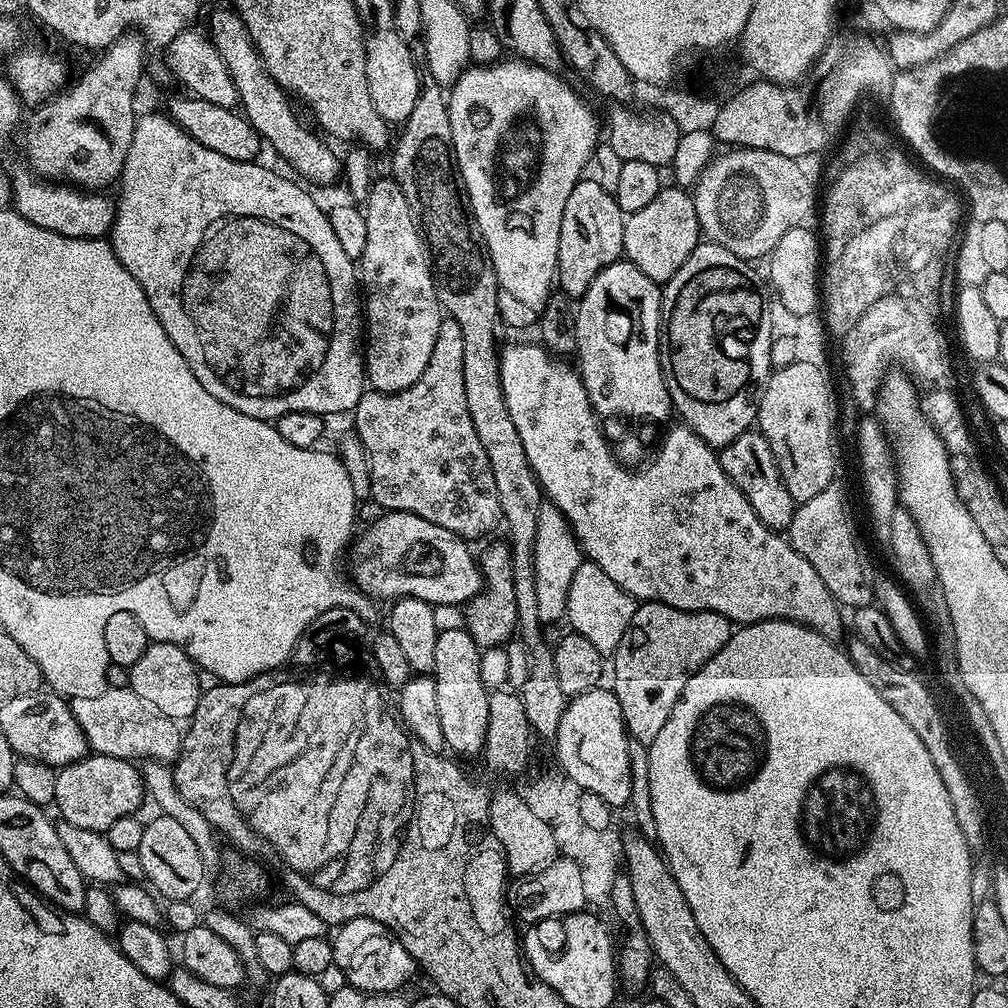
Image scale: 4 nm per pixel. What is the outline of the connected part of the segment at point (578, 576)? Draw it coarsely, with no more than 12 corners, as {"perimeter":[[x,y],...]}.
{"perimeter":[[581,562],[566,620],[612,654],[637,601],[600,567]]}

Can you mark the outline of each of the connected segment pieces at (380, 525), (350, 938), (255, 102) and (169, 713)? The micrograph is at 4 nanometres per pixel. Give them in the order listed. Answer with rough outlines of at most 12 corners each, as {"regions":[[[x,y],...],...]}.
{"regions":[[[384,512],[355,537],[351,579],[387,602],[463,606],[477,557],[450,530]],[[368,916],[332,938],[332,959],[361,992],[392,994],[418,965]],[[240,15],[212,16],[210,39],[242,115],[312,186],[335,185],[336,157],[296,117]],[[149,643],[127,687],[166,718],[191,721],[202,693],[177,644]]]}

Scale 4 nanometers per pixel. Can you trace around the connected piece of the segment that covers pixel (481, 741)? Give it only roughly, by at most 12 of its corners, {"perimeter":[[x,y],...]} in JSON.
{"perimeter":[[467,628],[438,632],[438,715],[447,751],[479,757],[490,692]]}

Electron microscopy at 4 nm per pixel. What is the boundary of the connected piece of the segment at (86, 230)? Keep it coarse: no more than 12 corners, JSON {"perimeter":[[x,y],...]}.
{"perimeter":[[11,173],[11,207],[34,226],[94,240],[116,206],[96,190]]}

